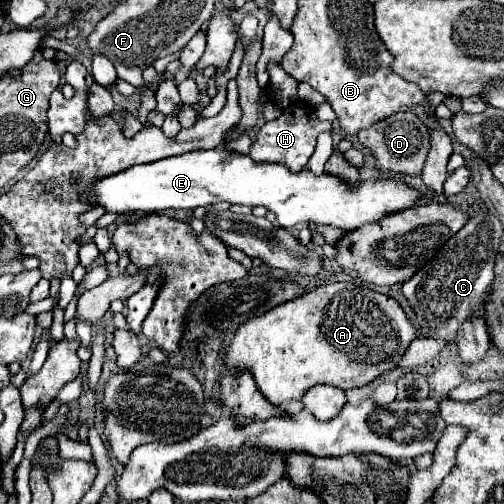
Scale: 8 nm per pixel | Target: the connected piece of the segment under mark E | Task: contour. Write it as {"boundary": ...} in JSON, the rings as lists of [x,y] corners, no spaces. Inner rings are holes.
{"boundary":[[[224,145],[208,151],[192,151],[160,159],[154,163],[134,165],[120,173],[96,179],[90,191],[82,193],[82,199],[92,207],[102,207],[106,213],[154,213],[166,209],[196,209],[210,207],[220,201],[240,205],[264,205],[276,213],[278,223],[290,229],[296,223],[322,223],[352,231],[364,223],[378,221],[380,217],[408,209],[418,193],[398,179],[364,181],[356,187],[348,187],[338,177],[322,173],[316,177],[312,171],[290,173],[284,165],[256,165],[248,155],[238,155]]]}

